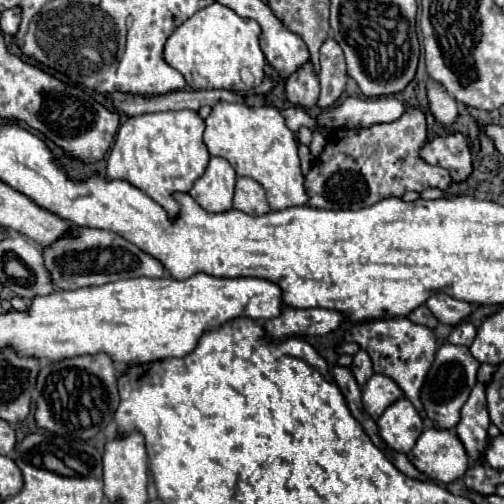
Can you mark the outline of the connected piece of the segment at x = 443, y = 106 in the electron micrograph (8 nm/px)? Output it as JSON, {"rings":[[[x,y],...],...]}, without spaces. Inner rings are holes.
{"rings":[[[433,80],[427,86],[427,98],[429,98],[429,110],[435,116],[435,120],[443,128],[451,128],[459,116],[459,104],[443,90],[443,86],[439,86]]]}

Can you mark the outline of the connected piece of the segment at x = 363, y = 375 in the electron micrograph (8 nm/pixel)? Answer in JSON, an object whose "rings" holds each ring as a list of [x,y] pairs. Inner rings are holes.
{"rings":[[[359,350],[355,356],[353,356],[353,364],[349,368],[357,380],[359,386],[363,386],[367,382],[367,378],[371,378],[373,374],[373,368],[371,368],[371,358],[365,350]]]}

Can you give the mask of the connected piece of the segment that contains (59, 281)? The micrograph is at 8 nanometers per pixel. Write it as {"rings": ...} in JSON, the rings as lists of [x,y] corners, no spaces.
{"rings":[[[73,228],[69,236],[53,242],[43,252],[45,266],[51,274],[53,286],[57,290],[77,290],[85,286],[103,286],[119,278],[161,278],[165,274],[163,264],[151,254],[139,250],[135,244],[127,242],[115,232],[93,230],[93,228]]]}

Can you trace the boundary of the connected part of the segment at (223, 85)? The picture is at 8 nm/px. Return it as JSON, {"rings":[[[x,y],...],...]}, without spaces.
{"rings":[[[213,2],[183,22],[165,44],[165,62],[179,70],[193,90],[247,91],[261,84],[265,56],[259,46],[261,26],[251,18],[237,16],[231,8]]]}

